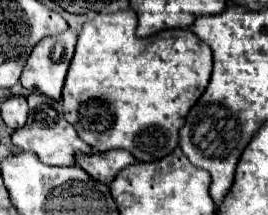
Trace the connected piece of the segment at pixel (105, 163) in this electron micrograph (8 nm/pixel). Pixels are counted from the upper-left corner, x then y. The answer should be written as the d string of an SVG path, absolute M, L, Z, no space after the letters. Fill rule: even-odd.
M110 150L110 152L102 152L102 154L76 154L76 166L80 166L82 170L86 170L94 180L102 182L102 184L110 184L114 180L114 176L124 170L126 166L132 166L136 160L134 156L130 156L130 152L126 150Z

